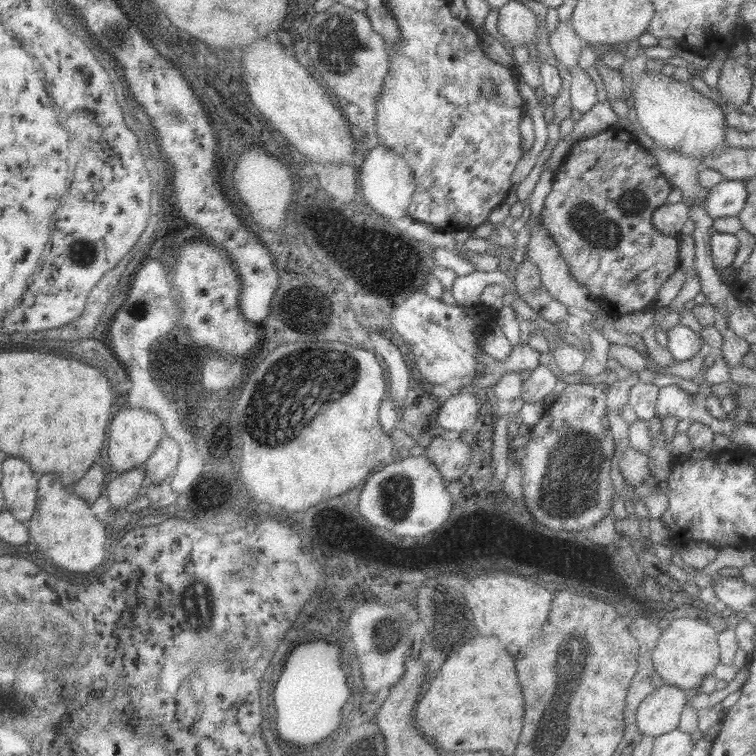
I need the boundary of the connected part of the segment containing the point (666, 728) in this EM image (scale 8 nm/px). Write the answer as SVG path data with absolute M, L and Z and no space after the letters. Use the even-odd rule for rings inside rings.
M662 685L646 695L635 714L641 736L656 738L676 730L686 703L685 692L674 686Z

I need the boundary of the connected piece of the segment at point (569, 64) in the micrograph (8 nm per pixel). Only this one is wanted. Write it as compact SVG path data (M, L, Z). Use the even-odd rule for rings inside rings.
M559 22L556 29L549 32L549 46L556 60L570 70L578 65L582 49L588 45L573 31L569 22Z

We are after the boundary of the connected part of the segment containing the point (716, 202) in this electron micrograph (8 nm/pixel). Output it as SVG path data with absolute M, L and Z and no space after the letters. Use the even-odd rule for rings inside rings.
M724 179L707 190L703 208L712 221L738 217L747 200L748 192L743 181Z

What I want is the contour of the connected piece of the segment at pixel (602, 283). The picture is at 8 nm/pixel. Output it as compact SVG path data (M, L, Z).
M613 126L595 134L592 138L586 138L586 140L573 143L566 158L563 159L562 164L555 170L555 180L551 192L546 197L546 201L544 201L541 213L542 226L556 243L572 276L580 284L583 284L590 291L592 298L613 317L650 309L654 302L654 297L660 291L660 287L664 285L664 281L679 268L679 238L665 236L658 232L651 221L652 214L656 210L668 207L667 197L672 190L673 187L667 182L666 178L661 176L660 170L656 170L656 168L642 168L642 147L638 146L635 135L632 135L630 132L622 132L622 130L614 130Z

